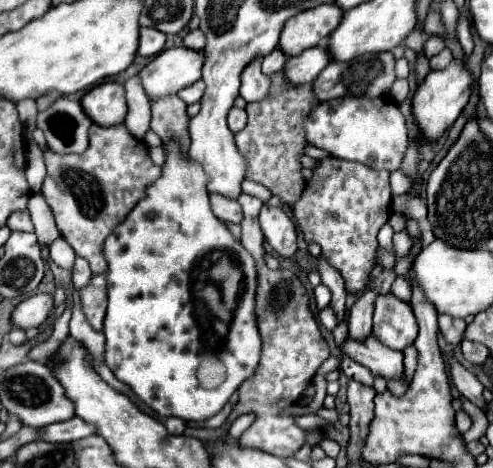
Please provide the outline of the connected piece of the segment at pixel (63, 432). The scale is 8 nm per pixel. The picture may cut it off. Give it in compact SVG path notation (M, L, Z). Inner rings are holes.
M72 417L68 421L60 421L60 423L52 423L52 425L46 425L42 429L38 429L42 437L38 439L44 439L48 443L68 443L68 441L78 441L82 437L88 437L94 431L94 425L88 425L86 421L82 421L80 417Z

